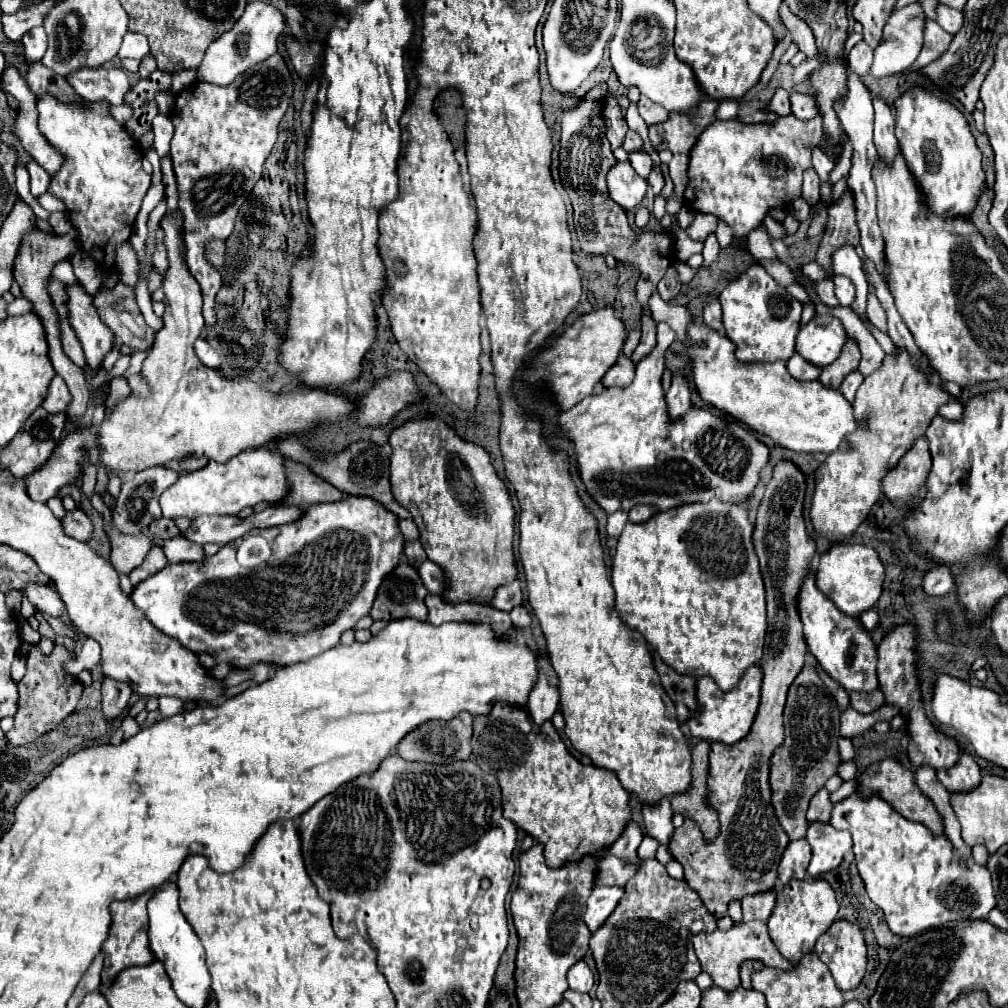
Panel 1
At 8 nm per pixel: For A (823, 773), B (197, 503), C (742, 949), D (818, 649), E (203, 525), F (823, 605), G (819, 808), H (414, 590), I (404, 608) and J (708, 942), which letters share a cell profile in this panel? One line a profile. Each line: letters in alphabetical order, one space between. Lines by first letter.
A
B
C J
D F
E
G
H I

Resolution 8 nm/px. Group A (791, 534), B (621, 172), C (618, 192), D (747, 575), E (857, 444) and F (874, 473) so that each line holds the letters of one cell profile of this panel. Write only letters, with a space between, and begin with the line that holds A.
A
B C
D
E F

